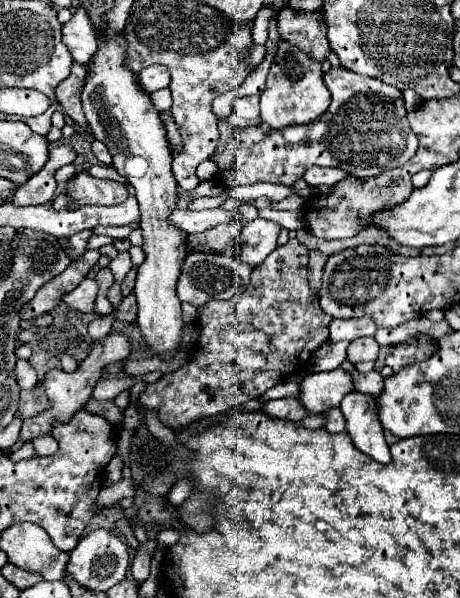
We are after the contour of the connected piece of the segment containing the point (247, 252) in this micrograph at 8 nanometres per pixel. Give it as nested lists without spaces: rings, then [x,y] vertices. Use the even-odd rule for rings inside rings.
[[[254,219],[244,225],[242,245],[238,259],[242,263],[250,263],[250,267],[258,267],[274,249],[278,239],[280,225],[268,219]]]

